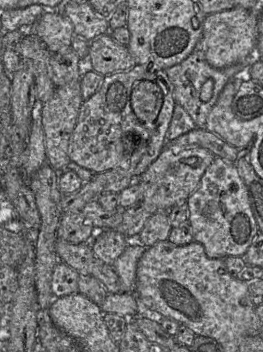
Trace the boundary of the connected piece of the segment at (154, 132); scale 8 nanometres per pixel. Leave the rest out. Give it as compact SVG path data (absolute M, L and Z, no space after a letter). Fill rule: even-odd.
M137 64L127 71L104 76L98 91L81 105L69 144L70 161L90 170L93 174L120 168L130 173L133 177L140 177L166 147L166 133L170 126L175 104L174 86L164 70L150 71L147 66ZM143 80L155 82L163 94L161 110L153 123L141 122L131 107L130 97L132 89L135 84Z

